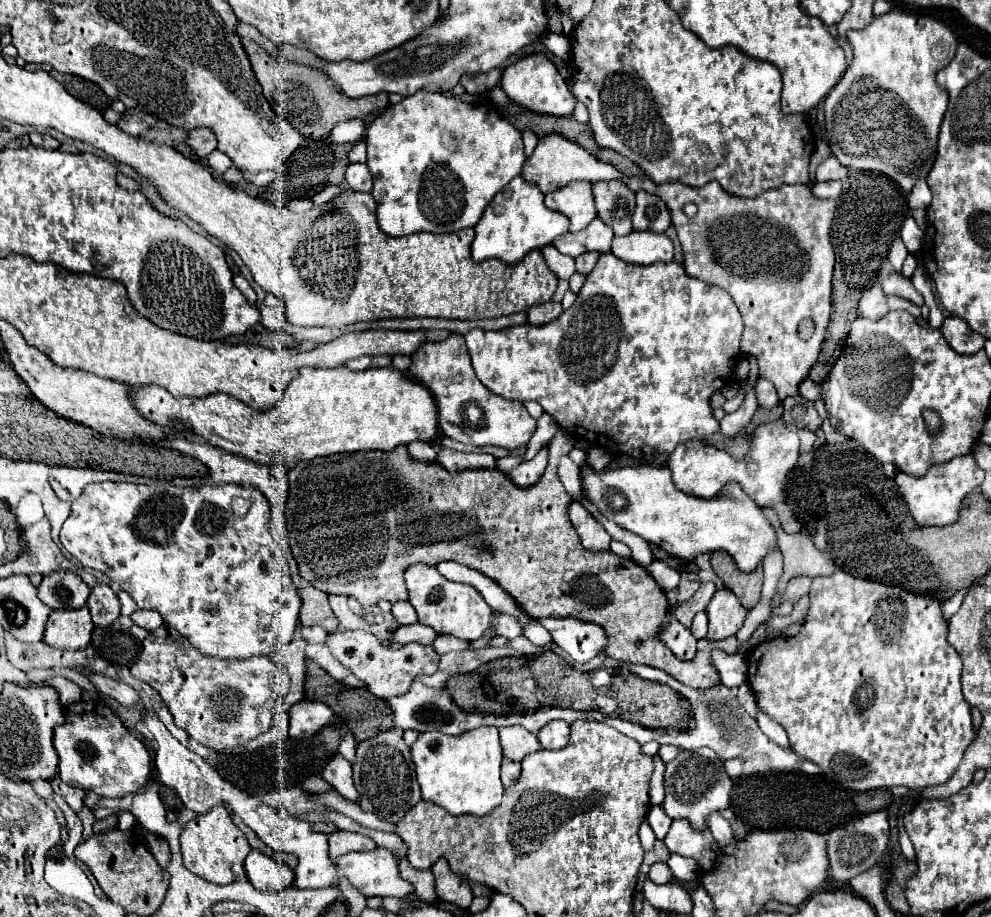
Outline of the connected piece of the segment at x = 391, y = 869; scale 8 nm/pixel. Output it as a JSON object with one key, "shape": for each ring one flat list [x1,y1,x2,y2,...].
{"shape":[[384,848,372,852,350,852,338,858,336,866,364,896,412,898,412,884,402,880,396,858]]}

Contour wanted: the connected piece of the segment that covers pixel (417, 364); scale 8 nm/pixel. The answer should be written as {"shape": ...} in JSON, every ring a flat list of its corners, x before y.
{"shape":[[454,332,442,342,422,344,412,354,412,368,408,374,434,394,438,404,440,430,452,440,474,446,492,444,514,450,518,446,526,446,536,430,536,420,520,402,496,396,476,378,462,334]]}

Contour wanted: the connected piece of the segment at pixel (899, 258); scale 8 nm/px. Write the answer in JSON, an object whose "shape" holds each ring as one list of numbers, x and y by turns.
{"shape":[[896,238,896,240,894,240,894,244,892,244,892,248,890,248,890,254,888,254,888,258,890,258,890,262,892,262,892,266,894,266,894,270,896,270,896,272,900,272,900,270,902,270,902,264,904,264,906,256,908,256,908,250,904,248,902,240,900,240,900,238]]}

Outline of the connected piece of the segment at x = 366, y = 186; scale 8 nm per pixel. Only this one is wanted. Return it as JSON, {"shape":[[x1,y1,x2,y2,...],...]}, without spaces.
{"shape":[[350,164,346,168,346,182,356,192,370,192,372,190,372,176,366,164]]}

